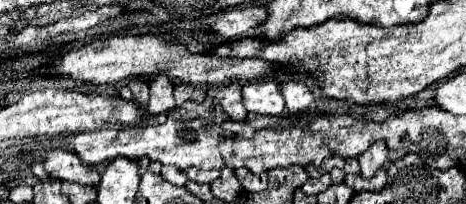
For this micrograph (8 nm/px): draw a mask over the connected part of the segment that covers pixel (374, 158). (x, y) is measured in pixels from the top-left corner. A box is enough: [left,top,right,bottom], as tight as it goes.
[359,140,387,178]

